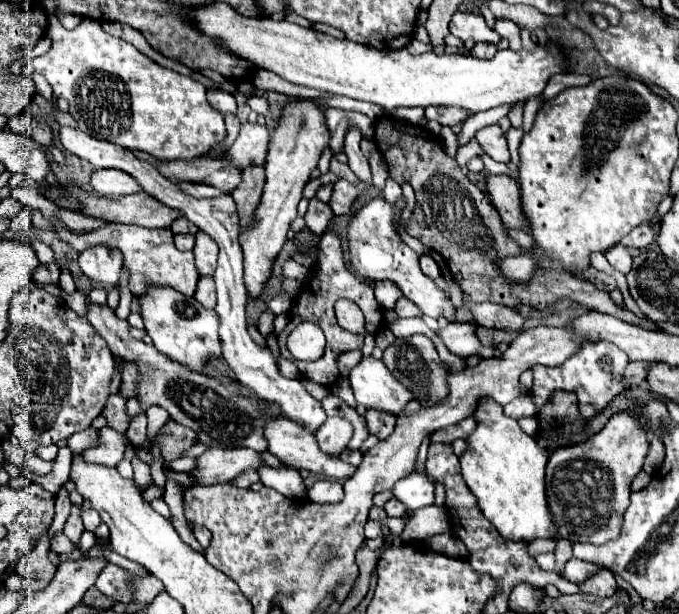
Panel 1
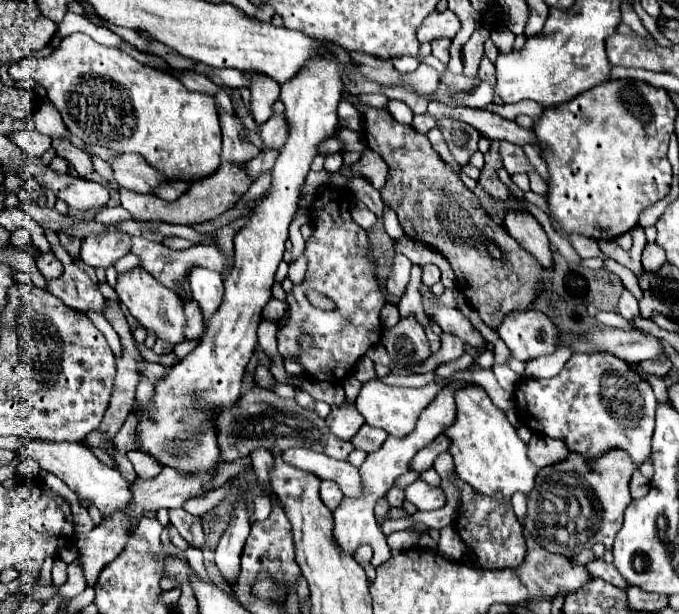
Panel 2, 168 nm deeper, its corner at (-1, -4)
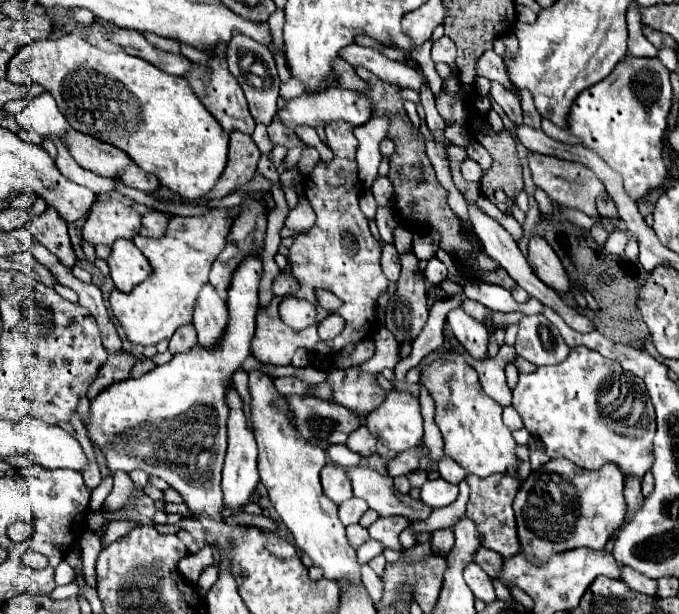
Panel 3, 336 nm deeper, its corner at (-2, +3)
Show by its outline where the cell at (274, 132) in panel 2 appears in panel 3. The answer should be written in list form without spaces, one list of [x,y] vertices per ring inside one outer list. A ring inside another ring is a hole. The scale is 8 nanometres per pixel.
[[[332,86],[332,88],[324,88],[320,92],[306,92],[304,96],[292,98],[288,102],[288,106],[280,112],[280,118],[290,128],[294,128],[296,124],[306,124],[306,126],[316,128],[318,124],[324,126],[324,124],[328,124],[332,120],[340,120],[340,118],[354,126],[360,126],[360,124],[366,124],[372,118],[372,114],[374,114],[374,104],[366,94],[356,94],[354,90]]]

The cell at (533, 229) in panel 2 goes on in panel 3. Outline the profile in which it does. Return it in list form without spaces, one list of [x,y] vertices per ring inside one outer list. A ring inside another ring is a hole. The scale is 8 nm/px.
[[[532,236],[528,242],[528,262],[534,270],[534,274],[546,282],[552,290],[566,294],[570,290],[568,274],[558,260],[556,252],[550,248],[550,244],[542,236]]]

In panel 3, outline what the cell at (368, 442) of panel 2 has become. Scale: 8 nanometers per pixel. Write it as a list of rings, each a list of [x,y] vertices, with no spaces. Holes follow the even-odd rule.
[[[360,426],[358,430],[354,430],[354,432],[348,436],[346,446],[348,446],[352,452],[360,454],[362,458],[368,458],[368,456],[372,456],[372,454],[376,452],[376,438],[368,432],[366,426]]]

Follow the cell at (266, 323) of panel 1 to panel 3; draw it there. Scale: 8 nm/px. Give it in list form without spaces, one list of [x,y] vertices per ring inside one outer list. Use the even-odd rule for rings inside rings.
[[[280,270],[280,274],[276,276],[274,280],[274,296],[288,296],[288,294],[296,294],[298,292],[298,280],[286,272],[286,270]]]

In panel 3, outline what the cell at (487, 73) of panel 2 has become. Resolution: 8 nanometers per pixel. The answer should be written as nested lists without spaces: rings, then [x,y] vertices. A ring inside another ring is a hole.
[[[492,82],[492,98],[498,102],[498,106],[506,112],[506,116],[520,126],[522,124],[522,108],[520,108],[520,98],[514,96],[512,92],[508,92],[504,86],[500,86],[498,82]]]

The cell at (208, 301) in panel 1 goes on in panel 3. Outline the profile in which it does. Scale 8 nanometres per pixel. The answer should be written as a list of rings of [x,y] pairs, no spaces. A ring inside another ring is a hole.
[[[182,326],[180,330],[176,330],[176,334],[170,338],[170,352],[172,354],[180,354],[180,352],[188,352],[196,346],[196,332],[194,326]]]

